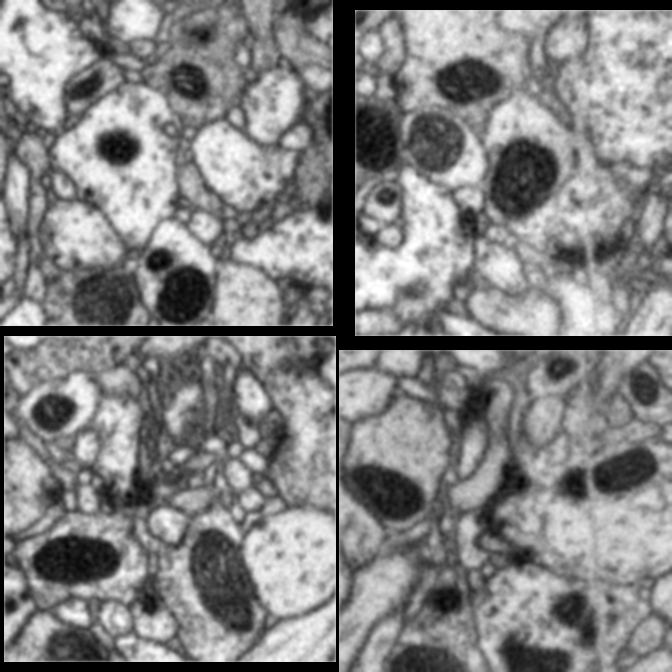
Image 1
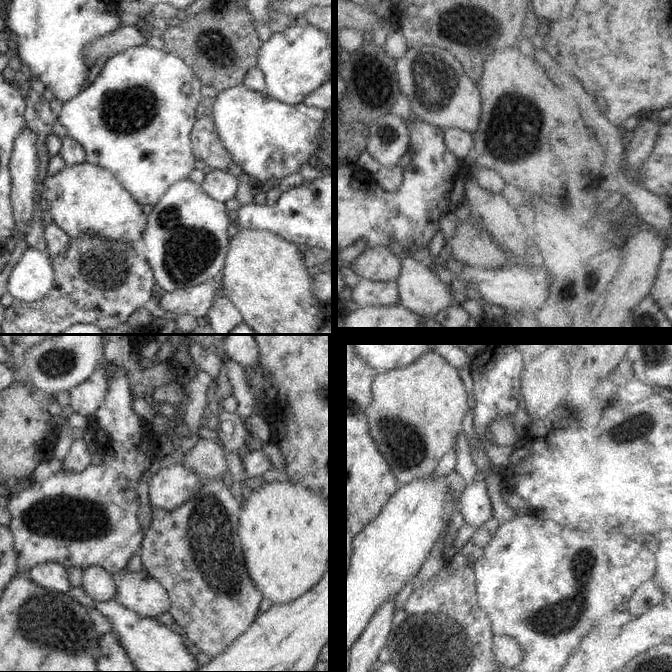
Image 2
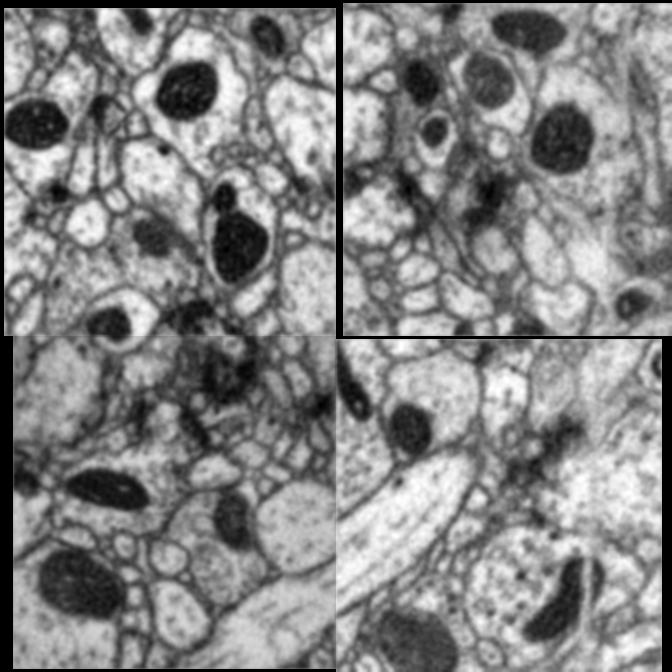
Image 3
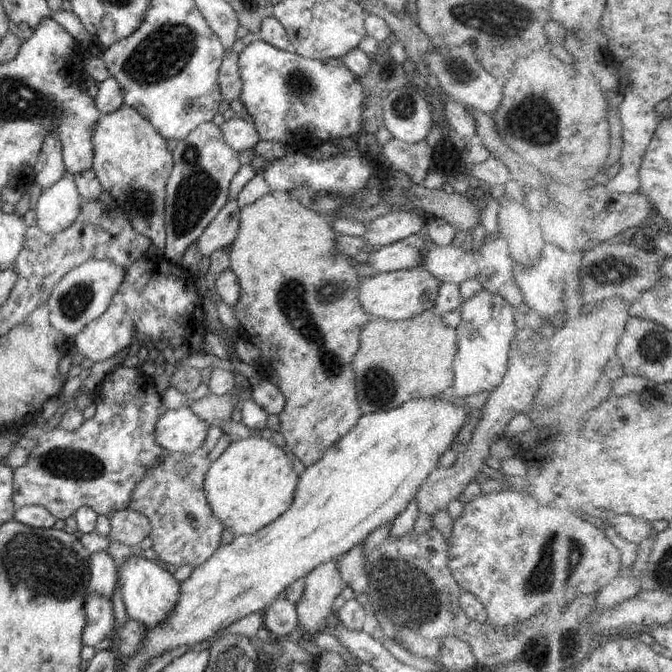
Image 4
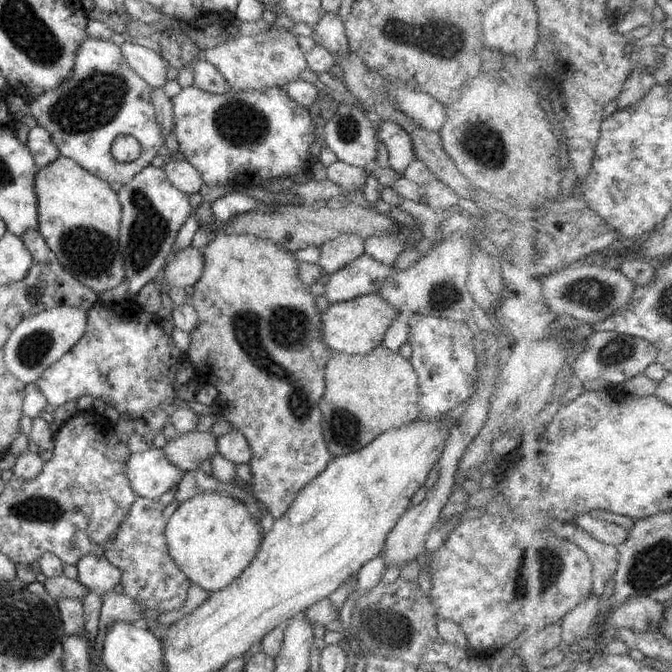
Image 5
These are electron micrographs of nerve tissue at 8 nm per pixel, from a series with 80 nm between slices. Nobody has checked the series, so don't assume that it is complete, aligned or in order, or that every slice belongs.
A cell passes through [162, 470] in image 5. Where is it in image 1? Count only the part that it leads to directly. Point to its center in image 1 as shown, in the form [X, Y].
[166, 523]

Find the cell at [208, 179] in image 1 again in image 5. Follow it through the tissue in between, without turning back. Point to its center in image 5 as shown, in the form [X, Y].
[238, 138]

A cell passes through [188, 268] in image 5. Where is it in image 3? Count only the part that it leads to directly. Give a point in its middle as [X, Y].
[248, 302]

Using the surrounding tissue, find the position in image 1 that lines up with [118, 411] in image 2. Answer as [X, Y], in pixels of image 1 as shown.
[125, 456]

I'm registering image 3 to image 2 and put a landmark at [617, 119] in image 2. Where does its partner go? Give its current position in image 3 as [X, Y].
[667, 135]

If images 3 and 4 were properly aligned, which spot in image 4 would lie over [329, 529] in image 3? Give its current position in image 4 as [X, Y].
[283, 482]

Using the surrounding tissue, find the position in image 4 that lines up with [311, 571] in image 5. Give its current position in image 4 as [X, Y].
[339, 524]

